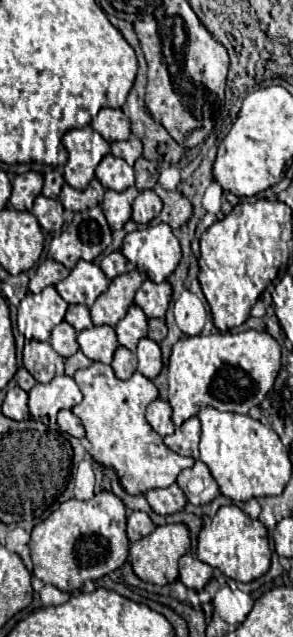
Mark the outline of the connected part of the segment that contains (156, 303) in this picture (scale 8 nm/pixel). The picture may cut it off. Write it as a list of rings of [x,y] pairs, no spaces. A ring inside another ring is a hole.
[[[145,280],[143,286],[135,294],[135,304],[145,312],[147,318],[163,318],[171,300],[171,286],[169,282],[153,284]]]

